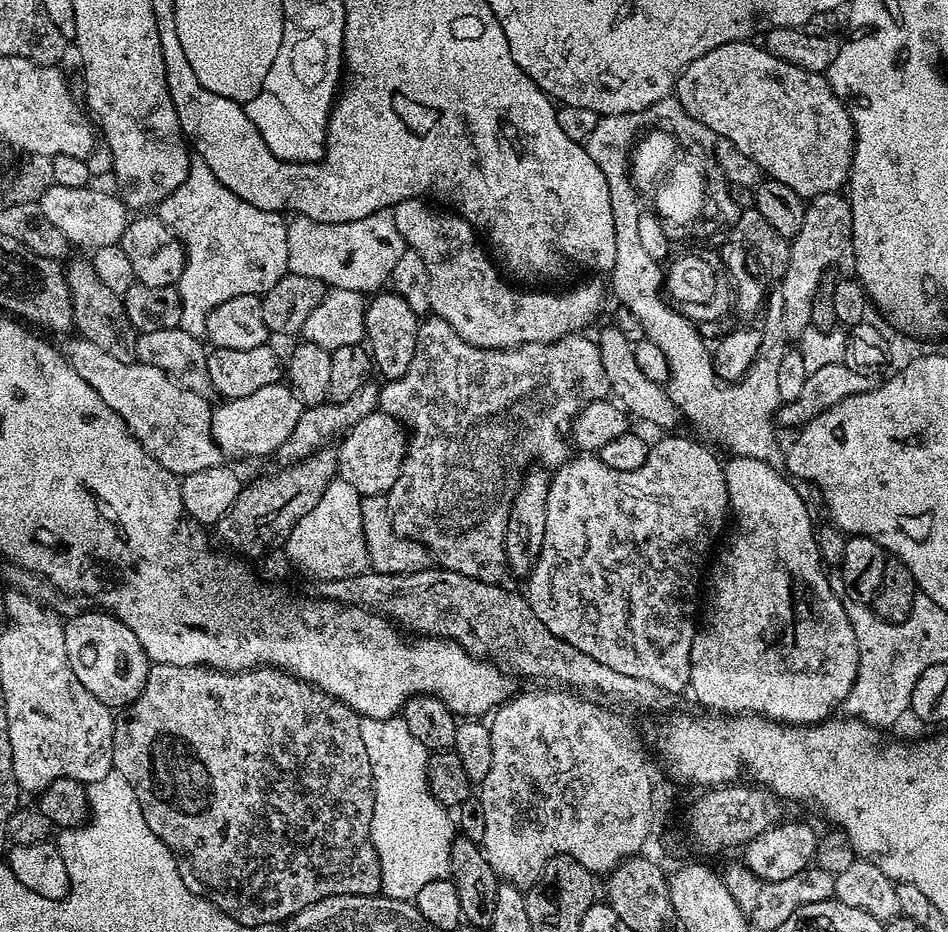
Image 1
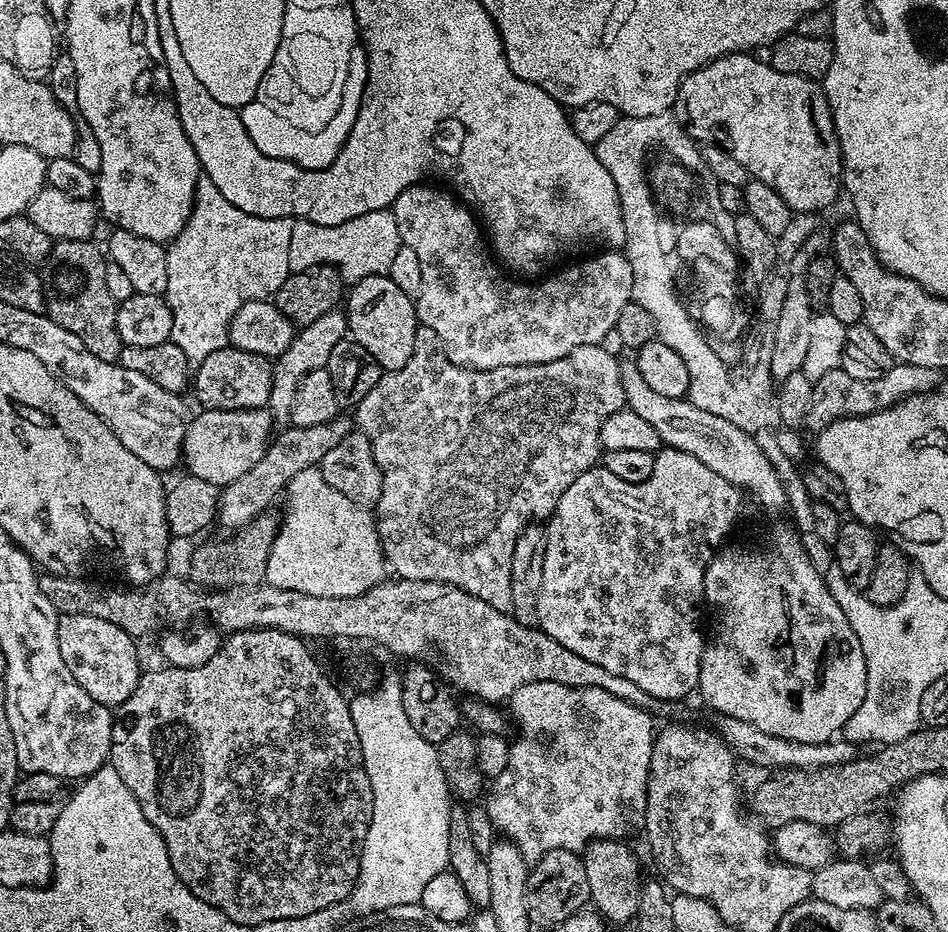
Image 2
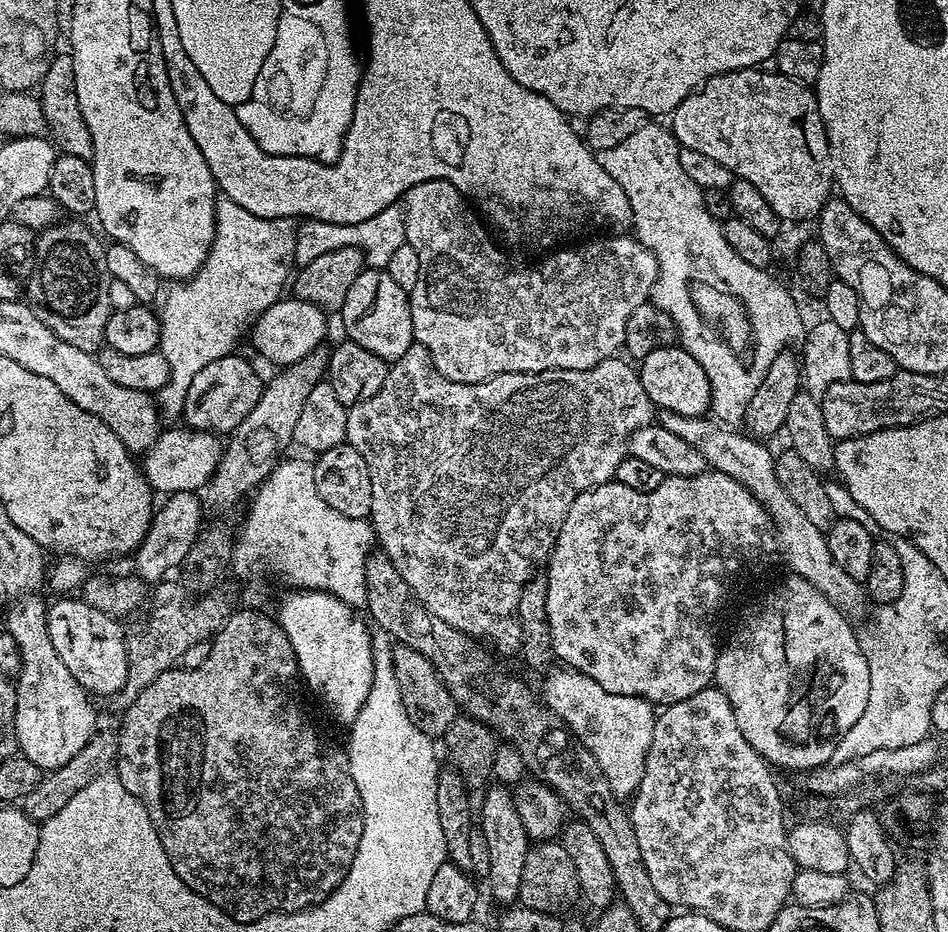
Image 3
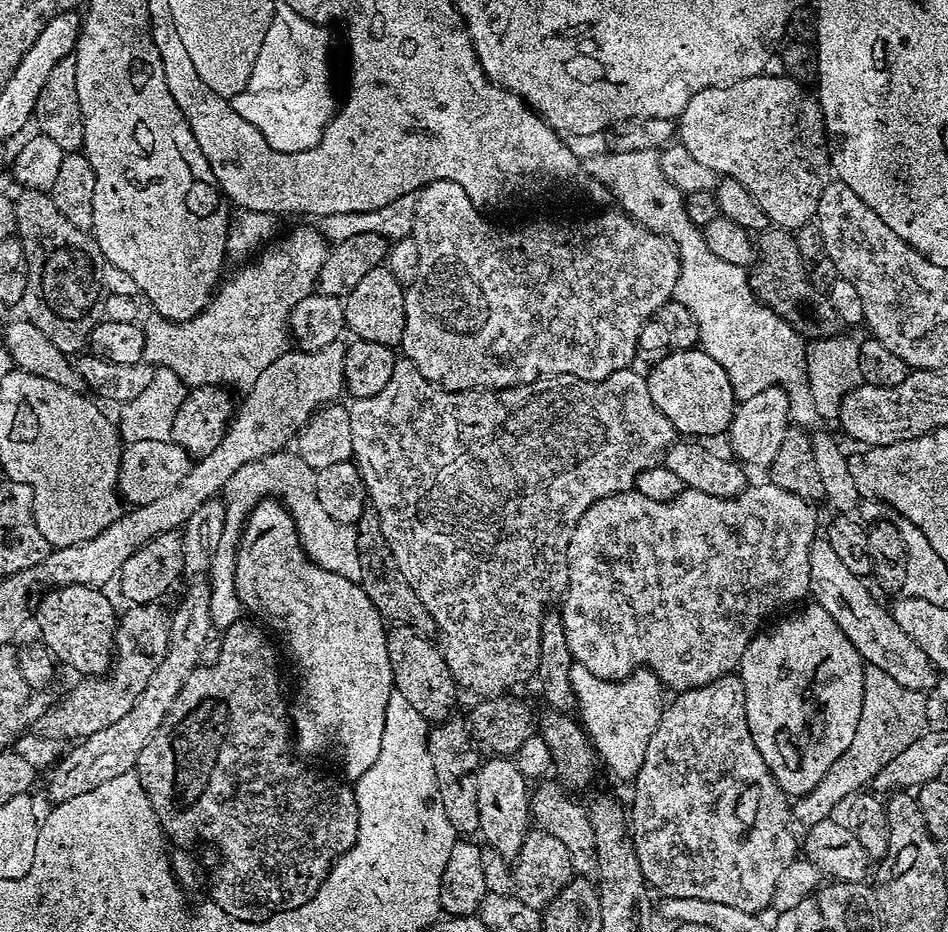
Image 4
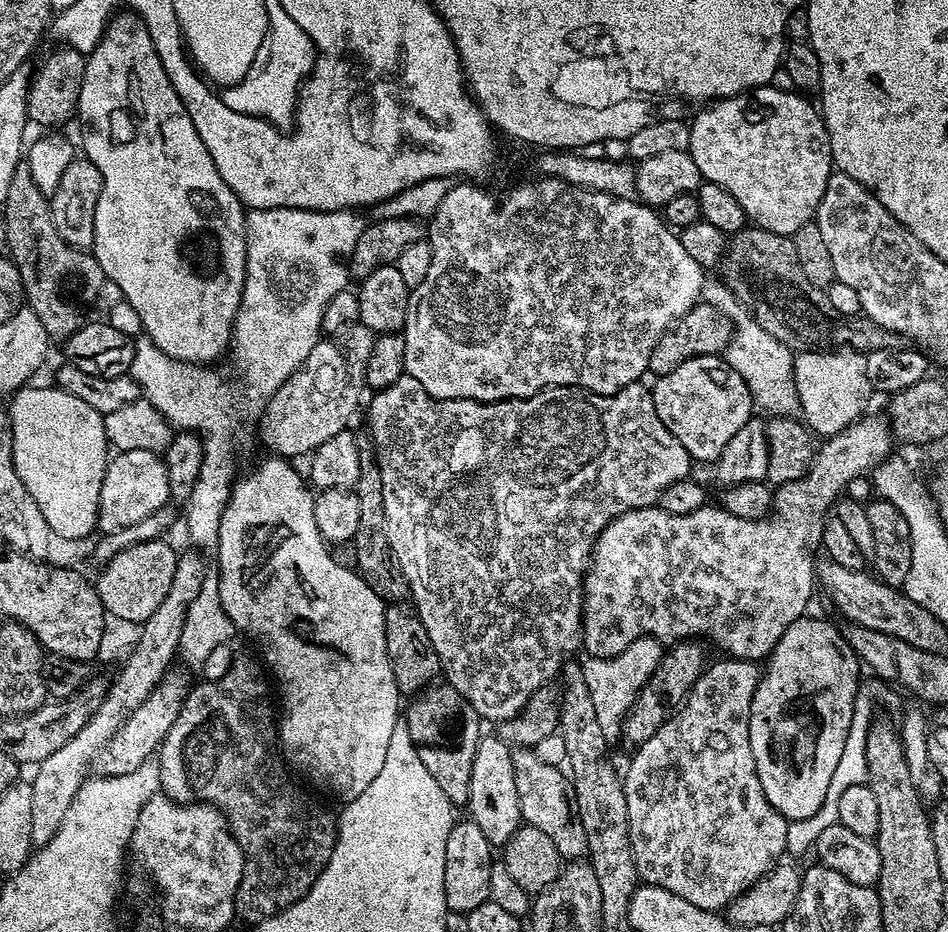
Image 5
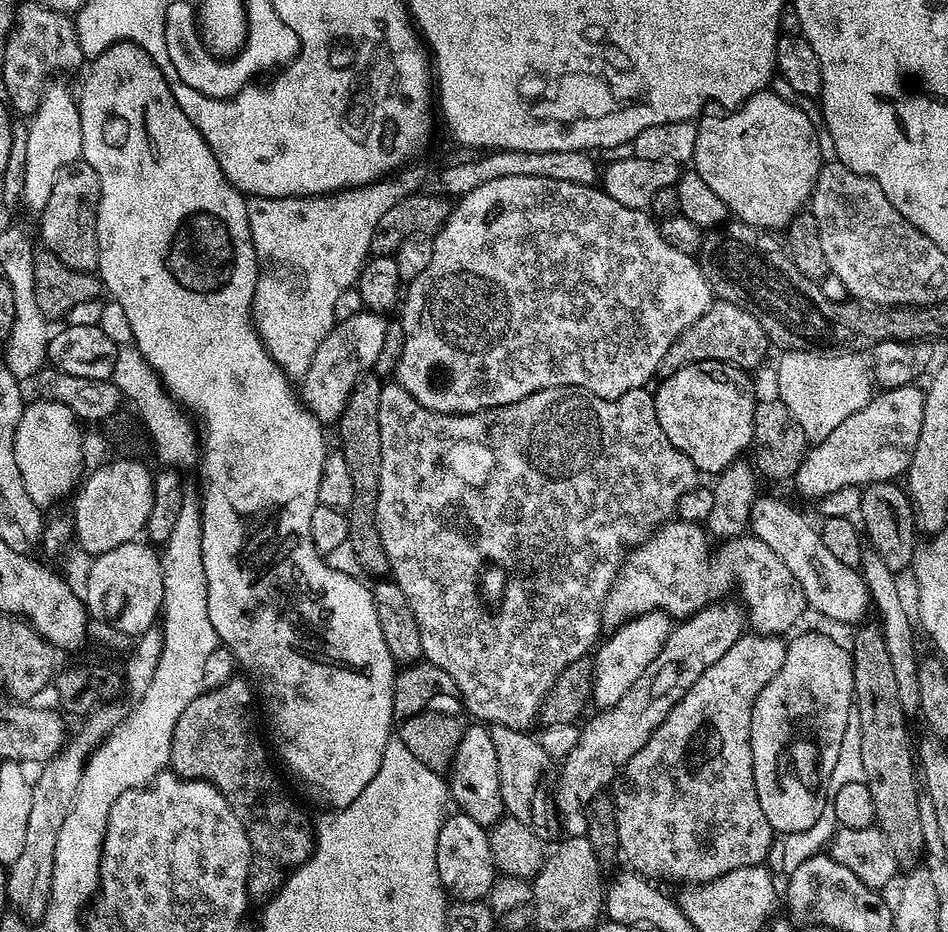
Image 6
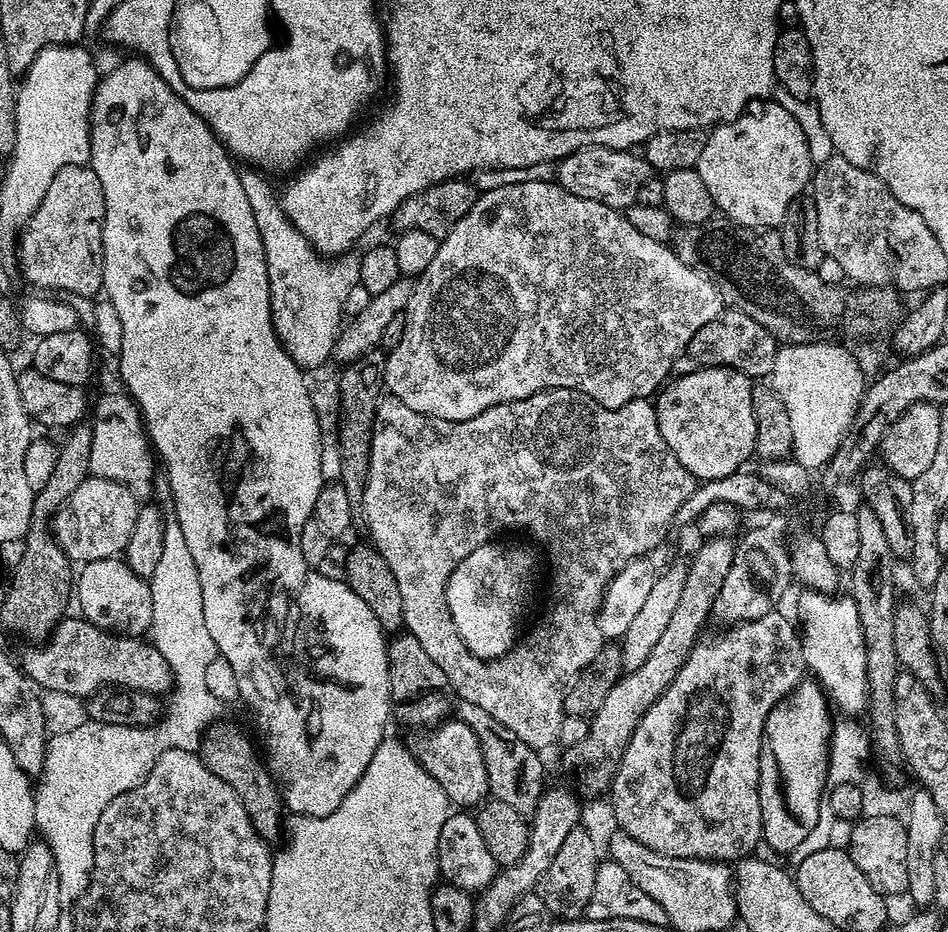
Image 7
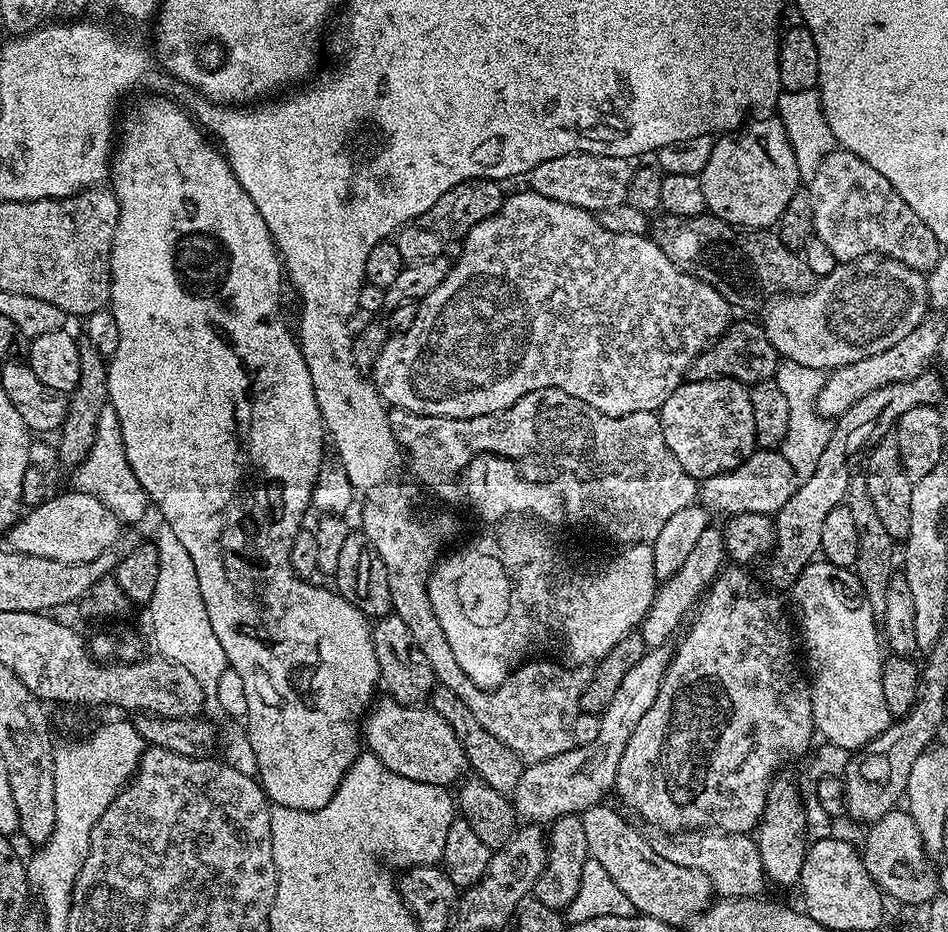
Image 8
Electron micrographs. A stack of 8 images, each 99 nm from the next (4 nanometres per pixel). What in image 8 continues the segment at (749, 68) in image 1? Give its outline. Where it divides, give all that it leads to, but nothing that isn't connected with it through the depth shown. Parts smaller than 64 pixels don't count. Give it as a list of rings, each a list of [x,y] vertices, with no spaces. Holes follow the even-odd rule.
[[[779,118],[771,119],[753,119],[737,128],[735,132],[721,135],[710,154],[710,162],[706,162],[704,171],[699,175],[702,190],[706,194],[707,211],[719,220],[725,220],[727,224],[736,225],[737,228],[768,230],[779,225],[782,210],[786,210],[786,202],[794,198],[802,184],[798,174],[798,162],[794,162],[790,138],[786,138],[786,130]]]

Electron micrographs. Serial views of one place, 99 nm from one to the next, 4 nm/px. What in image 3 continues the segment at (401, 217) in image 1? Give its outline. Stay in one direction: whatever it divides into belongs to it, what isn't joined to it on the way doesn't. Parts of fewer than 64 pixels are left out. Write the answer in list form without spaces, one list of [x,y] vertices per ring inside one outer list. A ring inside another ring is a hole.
[[[445,180],[418,182],[418,186],[414,186],[402,197],[402,207],[404,209],[404,239],[407,244],[414,246],[414,250],[418,250],[418,262],[420,263],[418,282],[410,294],[414,340],[428,351],[432,365],[442,375],[459,384],[477,384],[507,372],[586,370],[598,366],[598,362],[615,357],[624,348],[627,319],[638,306],[649,303],[652,286],[656,281],[657,273],[659,273],[658,262],[652,252],[646,250],[646,246],[642,246],[639,240],[628,234],[608,234],[603,238],[592,238],[589,244],[577,243],[575,246],[560,246],[549,251],[547,253],[548,260],[542,261],[537,268],[511,268],[507,258],[492,245],[492,240],[488,237],[489,229],[482,223],[481,217],[470,207],[469,201],[453,184]]]

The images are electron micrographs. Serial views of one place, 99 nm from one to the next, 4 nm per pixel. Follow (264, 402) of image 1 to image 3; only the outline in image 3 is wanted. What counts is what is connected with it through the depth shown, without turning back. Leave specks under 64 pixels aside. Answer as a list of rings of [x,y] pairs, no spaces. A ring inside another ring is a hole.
[[[172,426],[169,428],[172,429],[169,432],[168,429],[163,431],[159,439],[154,442],[154,446],[143,453],[142,471],[144,477],[157,493],[199,493],[220,464],[221,437],[215,432],[194,432],[187,426]]]

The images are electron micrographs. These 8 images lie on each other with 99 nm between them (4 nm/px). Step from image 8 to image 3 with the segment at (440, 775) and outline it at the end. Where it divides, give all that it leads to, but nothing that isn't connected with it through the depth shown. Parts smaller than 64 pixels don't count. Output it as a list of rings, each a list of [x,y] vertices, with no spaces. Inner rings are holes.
[[[489,787],[483,793],[484,801],[481,804],[479,801],[478,826],[482,834],[486,834],[486,846],[490,849],[490,870],[486,877],[488,892],[500,906],[508,906],[519,901],[522,870],[526,866],[530,841],[526,834],[526,826],[522,826],[522,818],[518,818],[515,795],[507,787],[495,787]]]

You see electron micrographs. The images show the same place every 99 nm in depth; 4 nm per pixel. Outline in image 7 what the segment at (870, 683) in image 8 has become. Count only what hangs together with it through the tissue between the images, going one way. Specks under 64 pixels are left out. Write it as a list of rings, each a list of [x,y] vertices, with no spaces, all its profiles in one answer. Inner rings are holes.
[[[811,590],[801,593],[796,600],[795,619],[798,621],[805,669],[823,688],[837,713],[840,711],[848,716],[856,716],[860,712],[861,715],[868,707],[868,687],[866,648],[862,638],[862,622],[858,622],[858,606],[854,606],[848,594],[840,596]]]

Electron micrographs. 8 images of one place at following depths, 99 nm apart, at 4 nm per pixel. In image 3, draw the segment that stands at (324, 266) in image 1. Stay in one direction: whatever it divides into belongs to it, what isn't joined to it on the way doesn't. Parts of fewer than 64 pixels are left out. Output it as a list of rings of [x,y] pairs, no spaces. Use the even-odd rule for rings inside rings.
[[[394,203],[386,206],[386,210],[380,211],[379,214],[374,214],[374,218],[366,218],[366,222],[335,224],[305,219],[296,230],[294,258],[297,265],[303,266],[314,262],[314,258],[319,258],[322,254],[330,254],[330,250],[338,250],[342,246],[354,246],[364,252],[367,267],[387,269],[390,257],[396,253],[398,246],[405,243],[404,209],[399,203]]]

